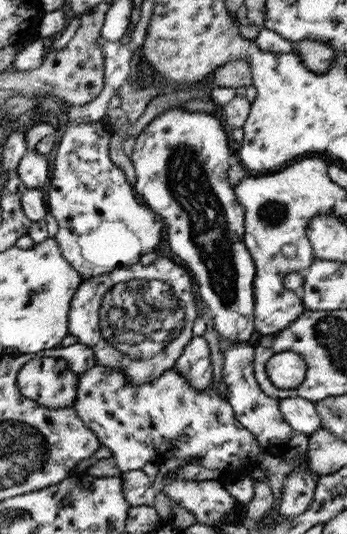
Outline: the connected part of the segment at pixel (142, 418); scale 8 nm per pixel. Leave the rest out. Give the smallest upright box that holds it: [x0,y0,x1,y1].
[73,365,262,477]

